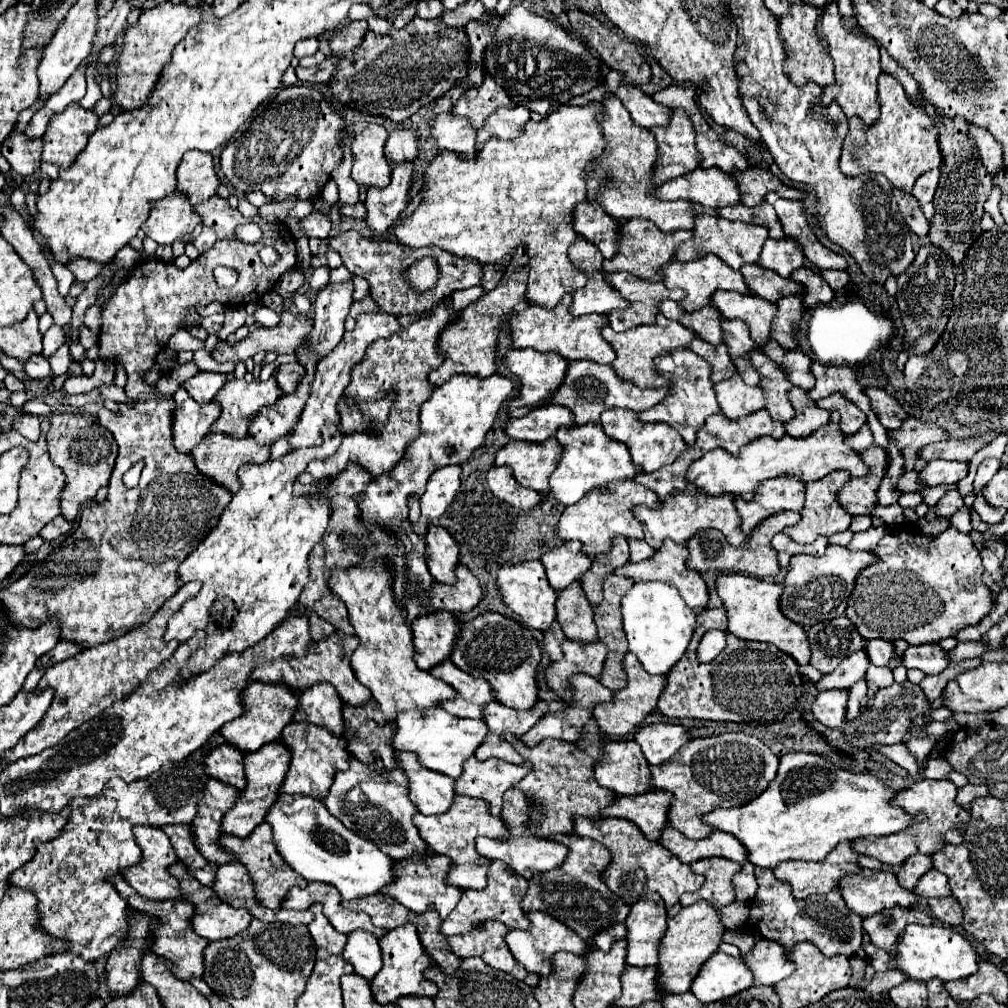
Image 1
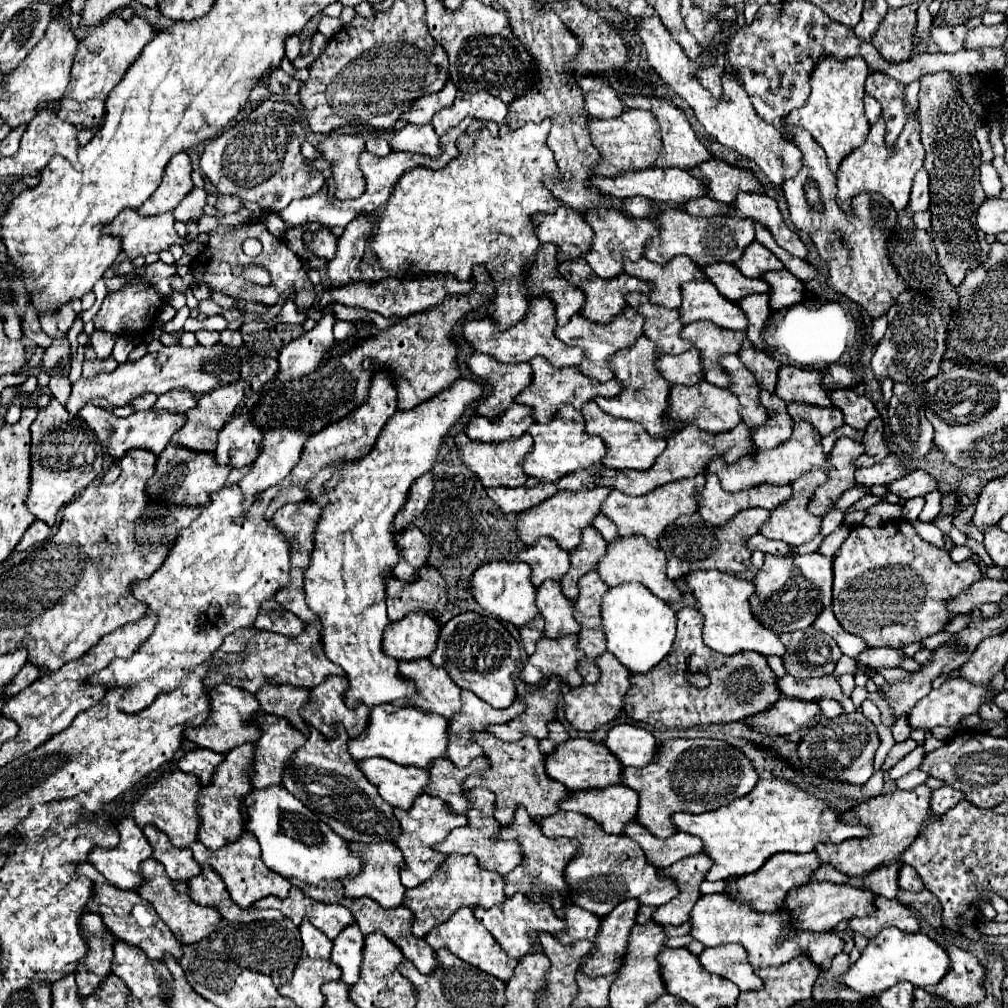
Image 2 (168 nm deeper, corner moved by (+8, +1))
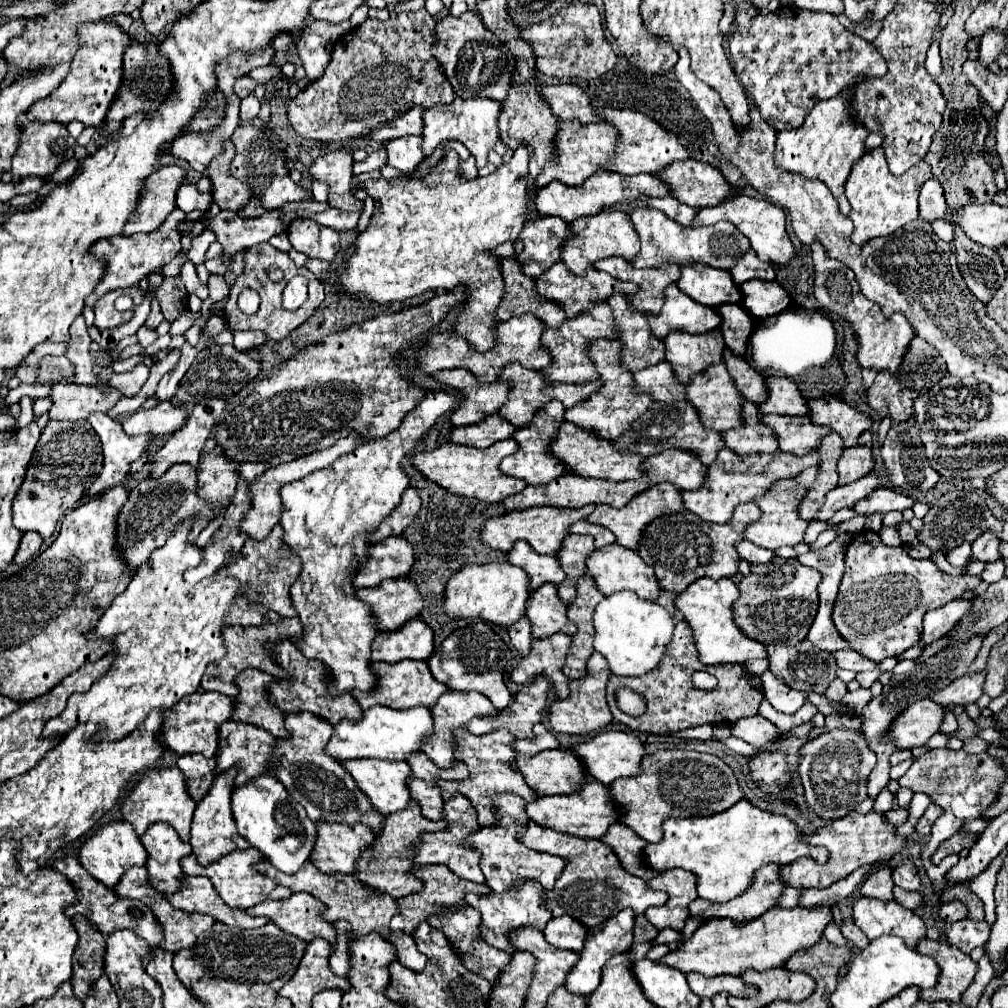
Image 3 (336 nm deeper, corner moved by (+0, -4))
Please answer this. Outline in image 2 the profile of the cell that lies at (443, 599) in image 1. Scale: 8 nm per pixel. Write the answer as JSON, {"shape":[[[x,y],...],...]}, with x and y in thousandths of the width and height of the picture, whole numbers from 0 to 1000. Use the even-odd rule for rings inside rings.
{"shape":[[[419,563],[415,576],[399,576],[393,582],[393,574],[385,574],[383,594],[387,616],[397,616],[409,606],[438,608],[442,602],[440,572],[429,563]]]}

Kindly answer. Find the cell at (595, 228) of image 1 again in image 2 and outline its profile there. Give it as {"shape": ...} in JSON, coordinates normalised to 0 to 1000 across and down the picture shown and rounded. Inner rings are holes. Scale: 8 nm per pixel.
{"shape":[[[562,203],[554,205],[550,211],[532,211],[528,219],[536,241],[550,241],[554,245],[554,259],[575,255],[583,249],[583,243],[589,237],[589,231],[577,211]]]}

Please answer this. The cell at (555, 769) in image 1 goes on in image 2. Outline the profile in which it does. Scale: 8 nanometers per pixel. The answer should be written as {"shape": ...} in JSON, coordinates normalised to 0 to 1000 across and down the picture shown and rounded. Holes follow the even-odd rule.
{"shape":[[[476,725],[468,729],[478,743],[480,743],[480,751],[484,755],[484,763],[480,767],[470,767],[468,771],[464,771],[464,775],[460,775],[460,785],[466,785],[470,781],[482,781],[492,789],[492,814],[496,818],[504,818],[508,813],[508,807],[514,799],[522,801],[526,811],[544,811],[550,809],[554,805],[554,797],[562,791],[563,783],[560,779],[556,779],[554,775],[548,775],[542,765],[540,765],[540,747],[534,743],[534,733],[530,731],[518,731],[516,735],[510,737],[502,737],[492,733],[490,729]]]}

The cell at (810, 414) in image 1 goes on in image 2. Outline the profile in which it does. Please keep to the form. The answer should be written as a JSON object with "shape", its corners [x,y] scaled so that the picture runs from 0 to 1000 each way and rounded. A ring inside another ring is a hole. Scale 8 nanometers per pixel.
{"shape":[[[754,388],[754,400],[762,410],[762,418],[754,424],[748,424],[744,436],[752,445],[768,445],[770,441],[782,438],[788,420],[780,410],[780,400],[774,398],[770,392]]]}

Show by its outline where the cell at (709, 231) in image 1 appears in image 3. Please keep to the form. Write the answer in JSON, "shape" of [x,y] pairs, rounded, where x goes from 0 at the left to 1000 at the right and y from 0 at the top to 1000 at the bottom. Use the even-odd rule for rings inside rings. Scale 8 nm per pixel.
{"shape":[[[633,206],[625,210],[625,214],[637,240],[637,250],[631,254],[631,260],[629,260],[629,264],[633,266],[657,266],[667,260],[675,264],[696,260],[706,266],[724,268],[744,248],[744,238],[738,236],[738,232],[726,220],[710,220],[706,224],[681,226],[681,224],[675,224],[665,214],[657,212],[655,208],[647,208],[647,206]]]}

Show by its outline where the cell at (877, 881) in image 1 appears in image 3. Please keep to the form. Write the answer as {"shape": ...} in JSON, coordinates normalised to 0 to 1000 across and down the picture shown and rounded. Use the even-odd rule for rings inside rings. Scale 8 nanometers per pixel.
{"shape":[[[788,899],[788,901],[766,901],[758,905],[754,911],[728,917],[728,913],[706,913],[698,915],[685,933],[673,938],[671,944],[663,944],[657,952],[657,956],[675,960],[675,964],[694,964],[702,968],[714,968],[714,966],[726,966],[734,968],[740,962],[752,962],[760,964],[766,960],[776,960],[780,952],[790,946],[790,942],[800,942],[808,938],[815,927],[817,921],[827,913],[825,901],[821,899]]]}

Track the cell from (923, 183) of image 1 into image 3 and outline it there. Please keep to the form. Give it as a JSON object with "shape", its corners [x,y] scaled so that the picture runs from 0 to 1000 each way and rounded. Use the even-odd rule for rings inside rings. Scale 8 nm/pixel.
{"shape":[[[927,177],[917,181],[911,200],[913,200],[913,216],[915,218],[927,220],[931,216],[937,216],[937,212],[938,212],[938,198],[937,198],[937,190],[935,190],[933,181],[929,181]]]}

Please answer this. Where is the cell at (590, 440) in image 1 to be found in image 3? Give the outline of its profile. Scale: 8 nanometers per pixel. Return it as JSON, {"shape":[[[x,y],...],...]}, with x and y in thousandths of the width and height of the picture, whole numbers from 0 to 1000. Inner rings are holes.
{"shape":[[[550,397],[550,399],[544,399],[544,403],[540,403],[540,407],[536,407],[536,411],[532,411],[532,415],[528,417],[528,423],[522,423],[522,425],[516,425],[510,433],[512,437],[516,438],[516,446],[510,450],[510,452],[504,452],[500,454],[500,458],[496,460],[496,466],[500,466],[502,470],[508,470],[508,472],[514,472],[514,474],[520,474],[524,480],[528,482],[536,482],[536,480],[544,480],[548,478],[550,474],[554,474],[556,470],[563,468],[563,462],[560,462],[560,458],[556,454],[552,454],[546,446],[546,440],[548,437],[552,435],[552,429],[556,425],[556,421],[560,419],[560,401],[556,397]]]}

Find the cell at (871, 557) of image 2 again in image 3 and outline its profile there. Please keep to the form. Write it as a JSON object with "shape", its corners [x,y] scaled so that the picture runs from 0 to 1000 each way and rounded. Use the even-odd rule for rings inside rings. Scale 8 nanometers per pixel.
{"shape":[[[857,526],[845,534],[839,546],[839,565],[833,577],[831,593],[827,599],[825,615],[831,623],[831,627],[841,635],[845,645],[853,647],[855,651],[875,657],[881,651],[895,649],[903,641],[911,639],[915,629],[915,615],[921,605],[929,605],[937,601],[938,597],[946,593],[954,593],[956,587],[968,585],[974,579],[974,571],[962,571],[962,569],[950,569],[942,571],[935,567],[925,554],[905,554],[899,544],[893,542],[879,542],[869,528]]]}

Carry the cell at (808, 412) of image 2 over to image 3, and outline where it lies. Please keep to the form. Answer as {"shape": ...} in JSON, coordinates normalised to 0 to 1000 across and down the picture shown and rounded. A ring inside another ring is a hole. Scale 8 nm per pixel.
{"shape":[[[760,411],[756,415],[758,421],[762,421],[774,435],[774,446],[786,448],[790,452],[798,452],[806,446],[806,442],[812,442],[825,425],[808,421],[802,413],[774,413],[774,411]]]}

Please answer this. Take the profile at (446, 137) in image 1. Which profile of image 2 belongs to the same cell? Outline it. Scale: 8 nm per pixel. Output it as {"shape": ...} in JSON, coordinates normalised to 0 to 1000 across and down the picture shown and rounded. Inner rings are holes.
{"shape":[[[403,124],[401,128],[393,130],[387,138],[389,150],[401,152],[417,152],[433,156],[437,154],[437,136],[429,128],[429,124]]]}

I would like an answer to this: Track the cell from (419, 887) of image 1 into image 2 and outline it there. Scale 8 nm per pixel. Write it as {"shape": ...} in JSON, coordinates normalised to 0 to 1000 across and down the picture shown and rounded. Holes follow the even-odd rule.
{"shape":[[[377,834],[373,838],[353,838],[353,836],[345,836],[345,838],[349,838],[349,846],[357,846],[361,858],[353,868],[353,872],[349,870],[349,874],[339,874],[341,886],[345,890],[367,890],[379,900],[397,900],[403,886],[403,880],[397,876],[397,862],[401,860],[397,842],[389,834],[381,834],[381,836]]]}

